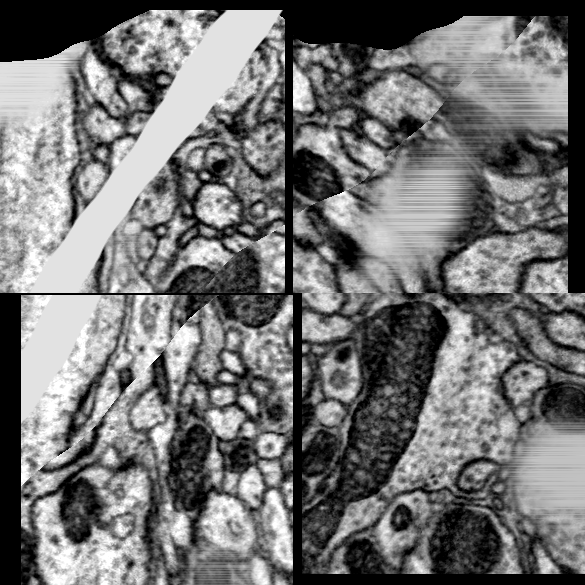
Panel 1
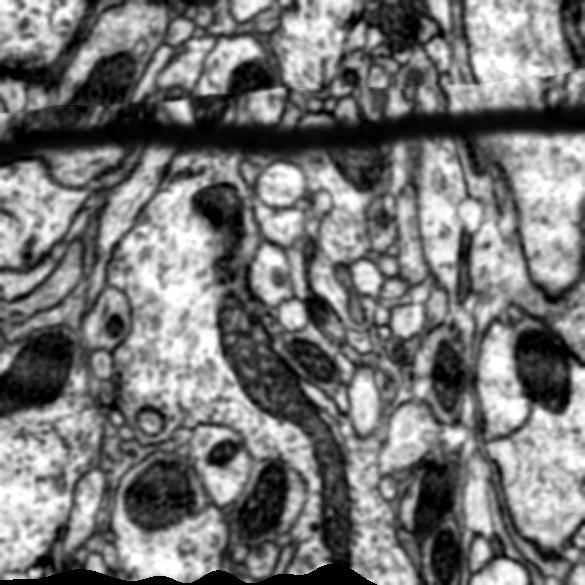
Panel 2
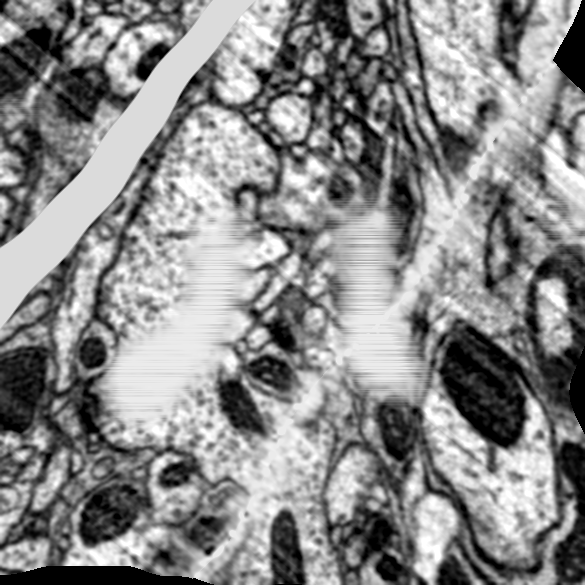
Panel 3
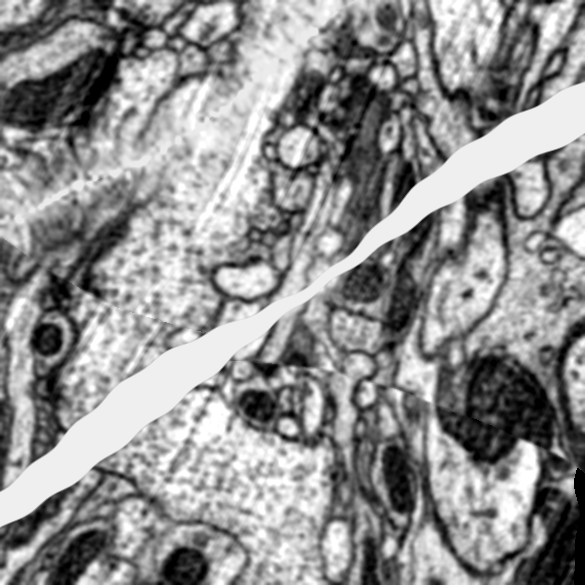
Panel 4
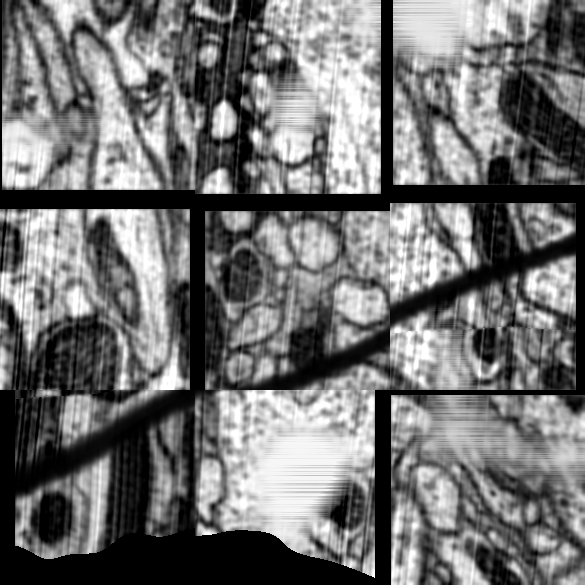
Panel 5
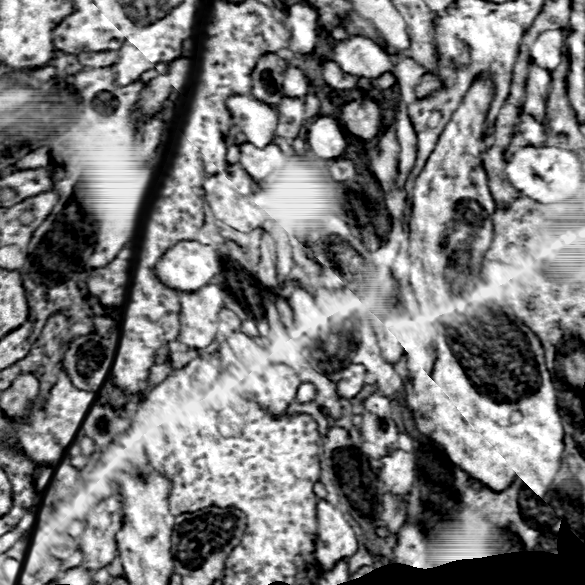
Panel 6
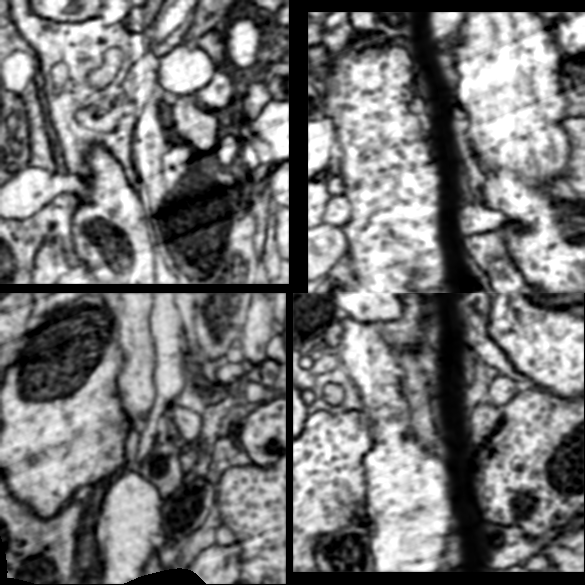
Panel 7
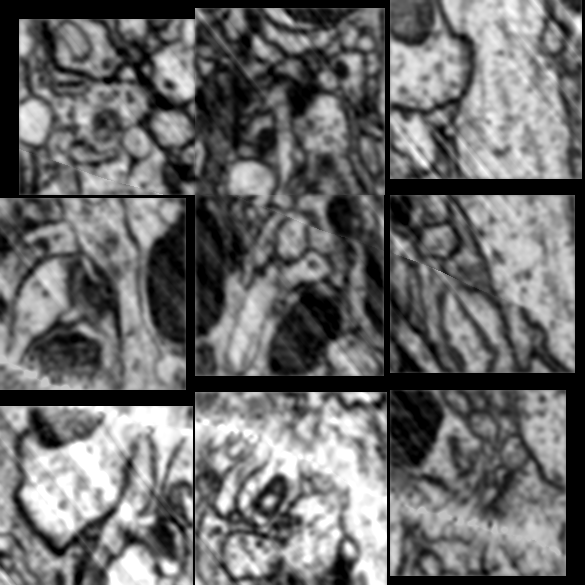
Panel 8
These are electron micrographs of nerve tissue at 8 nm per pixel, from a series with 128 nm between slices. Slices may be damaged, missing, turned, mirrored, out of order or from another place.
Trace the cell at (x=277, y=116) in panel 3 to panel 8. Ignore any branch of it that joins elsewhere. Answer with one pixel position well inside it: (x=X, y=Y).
(x=291, y=244)

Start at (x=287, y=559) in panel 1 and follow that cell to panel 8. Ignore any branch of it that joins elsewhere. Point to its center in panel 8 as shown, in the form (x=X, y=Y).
(x=260, y=299)

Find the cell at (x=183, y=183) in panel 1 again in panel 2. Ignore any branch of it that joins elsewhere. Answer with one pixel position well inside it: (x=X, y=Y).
(x=345, y=113)

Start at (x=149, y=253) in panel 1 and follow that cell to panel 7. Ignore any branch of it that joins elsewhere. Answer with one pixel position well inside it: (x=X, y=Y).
(x=195, y=126)

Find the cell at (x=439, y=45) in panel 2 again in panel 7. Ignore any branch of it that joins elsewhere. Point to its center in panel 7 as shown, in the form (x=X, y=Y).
(x=217, y=95)

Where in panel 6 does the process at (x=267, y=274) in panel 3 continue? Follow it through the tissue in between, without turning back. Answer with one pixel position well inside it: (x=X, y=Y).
(x=197, y=321)

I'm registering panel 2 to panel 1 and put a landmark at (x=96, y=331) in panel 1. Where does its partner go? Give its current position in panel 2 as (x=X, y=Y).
(x=489, y=160)

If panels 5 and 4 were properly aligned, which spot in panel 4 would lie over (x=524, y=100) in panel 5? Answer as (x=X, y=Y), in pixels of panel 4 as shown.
(x=93, y=71)

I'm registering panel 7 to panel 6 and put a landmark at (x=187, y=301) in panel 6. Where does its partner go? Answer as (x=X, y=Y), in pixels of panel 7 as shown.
(x=365, y=325)

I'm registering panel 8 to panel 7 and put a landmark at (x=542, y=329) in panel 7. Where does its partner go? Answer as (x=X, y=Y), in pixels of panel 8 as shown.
(x=560, y=395)

